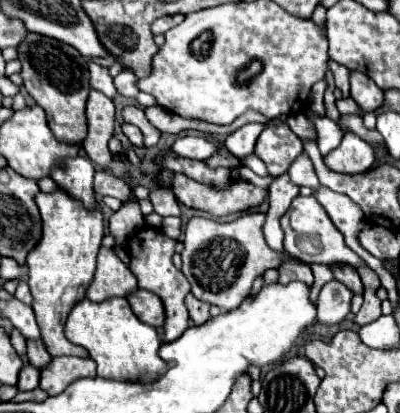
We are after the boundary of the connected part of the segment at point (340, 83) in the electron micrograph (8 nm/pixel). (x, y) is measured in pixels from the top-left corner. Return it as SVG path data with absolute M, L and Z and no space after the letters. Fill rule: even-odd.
M329 60L329 70L333 72L333 78L335 78L335 86L343 92L343 98L349 96L349 68Z

